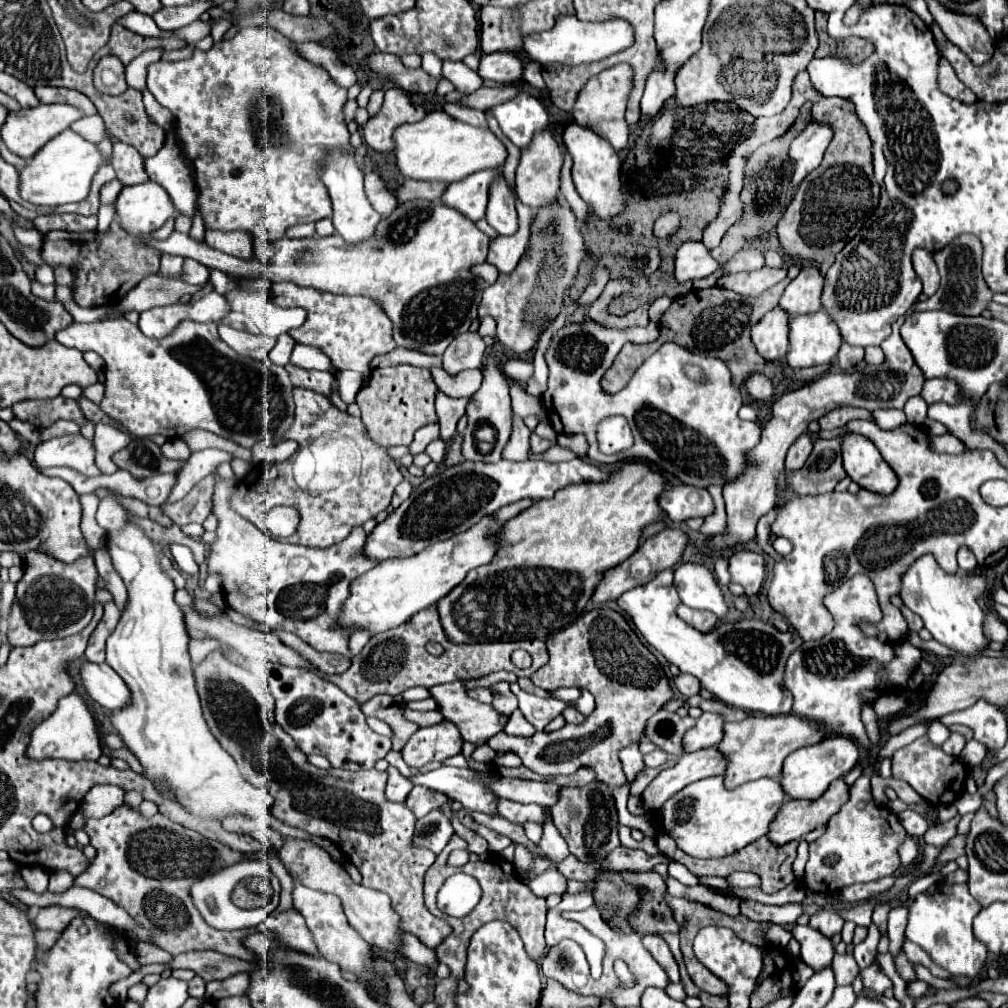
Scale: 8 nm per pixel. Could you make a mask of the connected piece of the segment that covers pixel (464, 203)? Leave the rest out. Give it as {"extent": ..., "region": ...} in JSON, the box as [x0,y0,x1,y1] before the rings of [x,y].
{"extent":[442,167,502,221],"region":[[[496,167],[496,169],[478,171],[470,177],[466,177],[464,181],[450,183],[446,193],[442,195],[442,203],[458,209],[472,221],[484,219],[490,181],[494,181],[494,177],[500,177],[500,175],[502,175],[502,167]]]}

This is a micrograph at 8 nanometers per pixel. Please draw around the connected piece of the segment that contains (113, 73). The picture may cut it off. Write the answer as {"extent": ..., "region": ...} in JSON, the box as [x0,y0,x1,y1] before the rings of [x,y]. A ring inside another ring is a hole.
{"extent":[94,57,126,95],"region":[[[102,57],[98,67],[94,69],[94,85],[108,95],[120,95],[126,91],[124,65],[118,57]]]}

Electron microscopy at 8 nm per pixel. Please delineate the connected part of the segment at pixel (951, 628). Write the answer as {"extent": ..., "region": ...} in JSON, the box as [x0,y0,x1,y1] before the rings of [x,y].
{"extent":[900,555,988,655],"region":[[[922,555],[902,575],[900,597],[910,611],[922,617],[924,627],[938,643],[964,655],[976,655],[982,647],[988,647],[988,641],[982,635],[984,613],[978,603],[986,591],[986,585],[988,579],[984,575],[946,573],[940,569],[934,555]]]}

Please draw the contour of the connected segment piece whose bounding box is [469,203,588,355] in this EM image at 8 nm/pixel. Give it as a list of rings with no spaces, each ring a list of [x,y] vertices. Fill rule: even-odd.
[[[558,203],[536,213],[526,255],[530,257],[522,257],[512,273],[500,275],[494,285],[484,289],[478,317],[469,328],[470,332],[478,331],[478,319],[492,315],[498,323],[496,339],[518,355],[528,353],[536,345],[536,339],[546,325],[562,311],[564,291],[568,291],[568,287],[574,283],[578,263],[588,257],[570,207],[562,207],[562,203]]]

